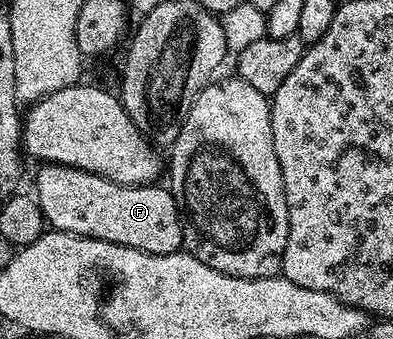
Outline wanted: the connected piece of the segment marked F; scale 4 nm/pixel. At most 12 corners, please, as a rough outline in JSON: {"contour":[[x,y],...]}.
{"contour":[[55,162],[32,193],[53,229],[177,254],[162,184],[125,186]]}

